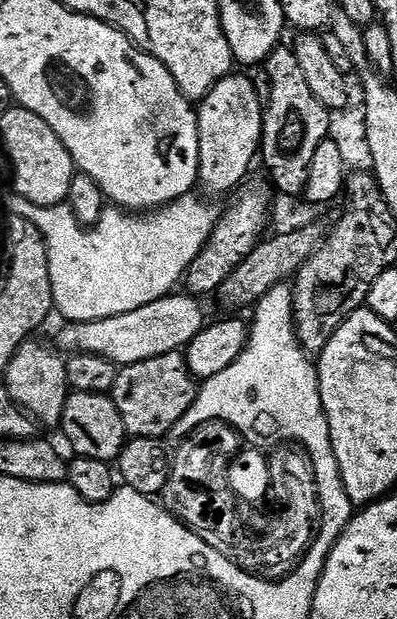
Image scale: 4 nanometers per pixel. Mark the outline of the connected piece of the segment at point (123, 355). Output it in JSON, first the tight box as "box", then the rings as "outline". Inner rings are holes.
{"box":[57,294,208,366],"outline":[[[171,294],[160,297],[148,306],[140,306],[128,314],[103,320],[90,320],[87,324],[70,322],[65,325],[67,328],[59,330],[57,347],[66,354],[87,352],[103,356],[119,366],[144,362],[160,354],[177,352],[185,349],[207,323],[208,317],[202,313],[202,308],[198,304],[201,303],[193,296]]]}

